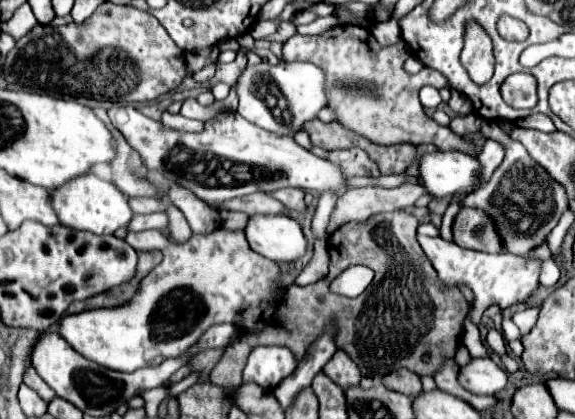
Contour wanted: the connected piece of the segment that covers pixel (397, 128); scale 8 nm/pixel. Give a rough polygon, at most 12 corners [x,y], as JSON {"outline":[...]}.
{"outline":[[361,26],[296,33],[285,60],[325,72],[327,106],[375,144],[435,144],[477,156],[433,122],[407,74],[405,42]]}

